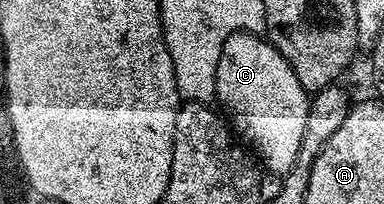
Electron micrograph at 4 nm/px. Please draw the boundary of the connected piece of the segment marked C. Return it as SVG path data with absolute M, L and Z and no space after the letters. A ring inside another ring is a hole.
M233 33L225 40L223 51L219 55L215 101L239 137L241 132L240 140L252 150L256 160L268 172L284 175L291 171L291 167L295 167L295 159L303 143L303 131L307 127L310 100L310 94L299 83L295 71L291 71L287 59L283 59L281 52L264 36L255 33Z

